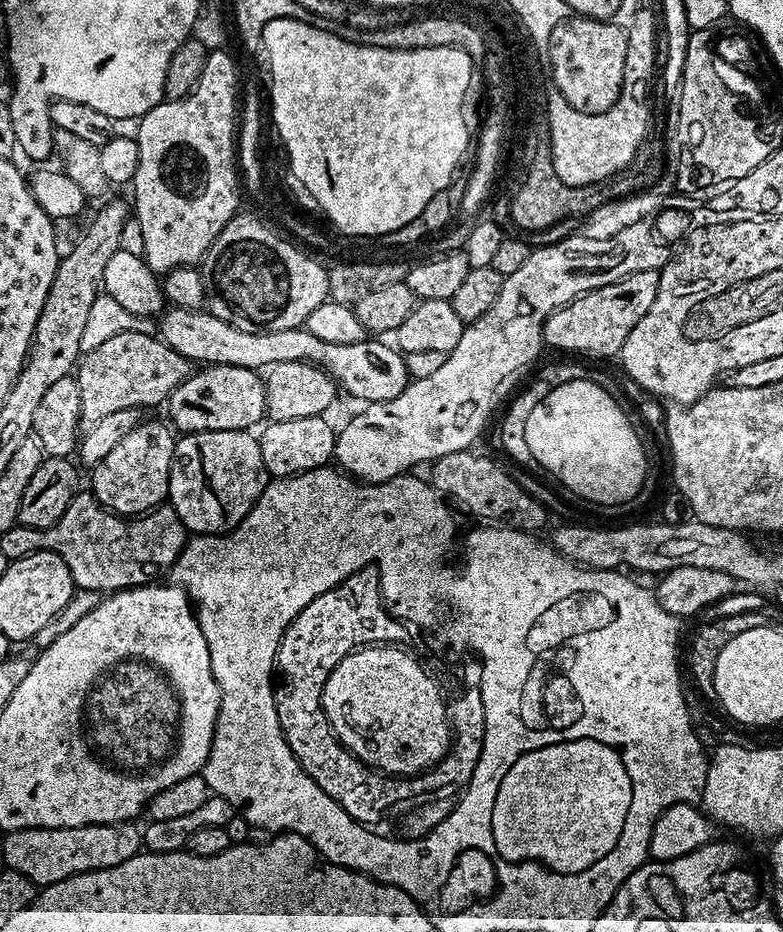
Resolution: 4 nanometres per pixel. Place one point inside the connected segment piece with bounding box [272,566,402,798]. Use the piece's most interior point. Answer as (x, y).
(351, 615)

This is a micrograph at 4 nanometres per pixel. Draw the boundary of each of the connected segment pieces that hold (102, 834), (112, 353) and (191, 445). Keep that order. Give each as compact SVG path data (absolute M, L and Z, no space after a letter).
M132 822L87 824L77 828L17 828L4 840L4 860L8 868L24 874L37 886L57 884L83 872L97 872L125 864L142 846L142 832Z
M148 330L128 331L114 334L112 338L103 342L97 349L83 353L78 361L78 367L74 372L74 379L78 386L78 398L80 399L80 427L87 430L94 426L94 422L102 422L109 414L127 408L152 408L155 404L163 405L174 389L192 375L194 371L193 361L177 354L169 348L159 335L148 333Z
M251 431L189 432L176 440L167 499L192 534L228 534L246 519L266 483L260 441Z

